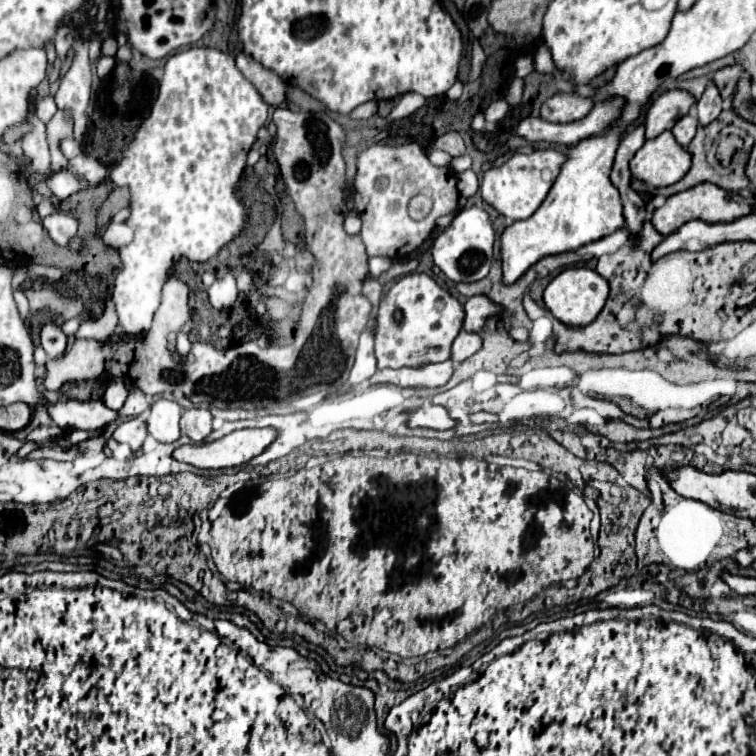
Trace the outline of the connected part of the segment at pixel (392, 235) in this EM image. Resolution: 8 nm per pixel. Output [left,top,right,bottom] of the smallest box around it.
[354,143,458,259]

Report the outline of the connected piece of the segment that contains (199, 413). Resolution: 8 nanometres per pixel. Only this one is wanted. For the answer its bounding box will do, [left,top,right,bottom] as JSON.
[180,407,212,443]

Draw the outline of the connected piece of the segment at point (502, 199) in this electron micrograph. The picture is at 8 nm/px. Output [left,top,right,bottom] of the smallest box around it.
[480,149,568,219]

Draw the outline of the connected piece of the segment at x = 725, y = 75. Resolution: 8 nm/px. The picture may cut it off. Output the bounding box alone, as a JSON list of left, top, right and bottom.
[712,65,742,99]

